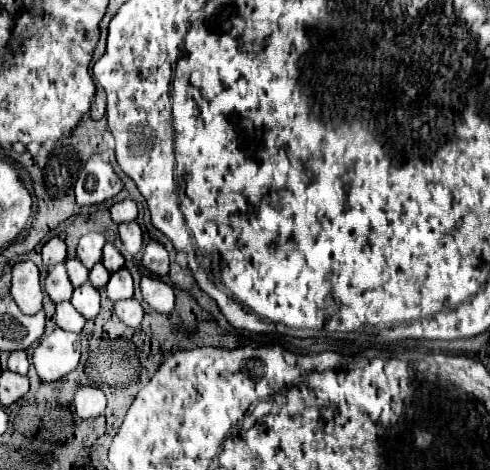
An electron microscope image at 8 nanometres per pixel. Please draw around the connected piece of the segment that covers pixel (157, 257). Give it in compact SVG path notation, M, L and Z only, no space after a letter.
M149 241L143 253L143 265L149 273L165 277L169 273L169 253L159 241Z

